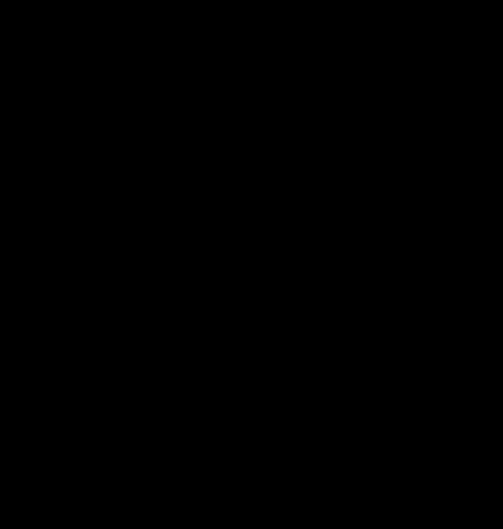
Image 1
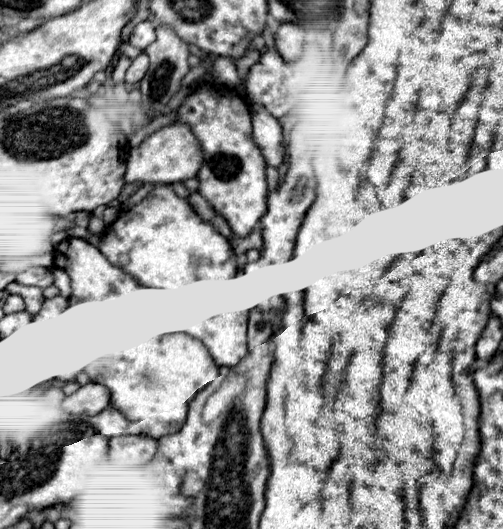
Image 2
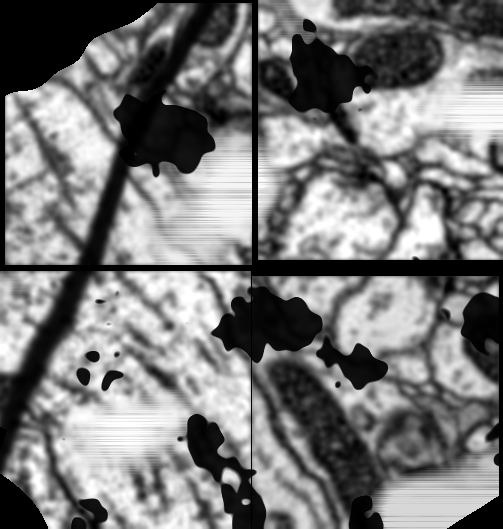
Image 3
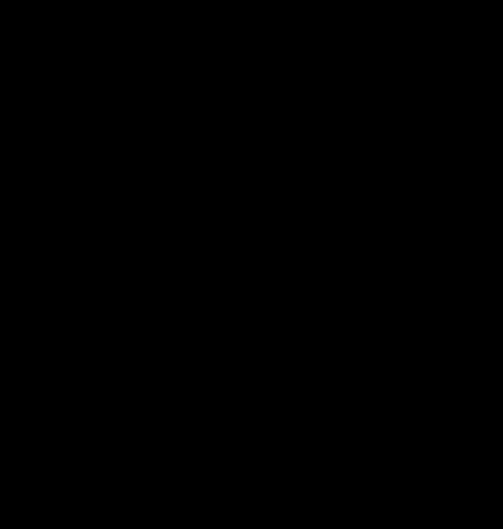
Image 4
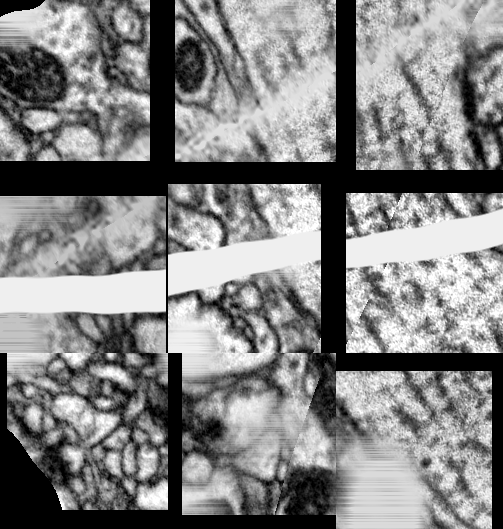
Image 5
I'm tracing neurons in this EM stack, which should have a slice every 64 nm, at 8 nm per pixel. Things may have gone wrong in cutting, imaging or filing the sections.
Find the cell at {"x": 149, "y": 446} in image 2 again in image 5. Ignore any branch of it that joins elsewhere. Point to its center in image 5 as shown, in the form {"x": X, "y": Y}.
{"x": 262, "y": 456}

